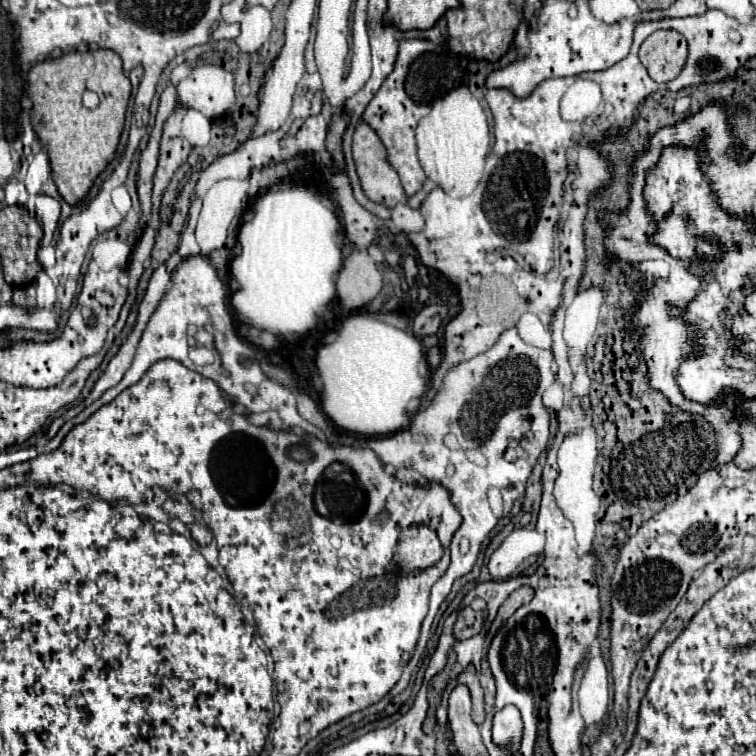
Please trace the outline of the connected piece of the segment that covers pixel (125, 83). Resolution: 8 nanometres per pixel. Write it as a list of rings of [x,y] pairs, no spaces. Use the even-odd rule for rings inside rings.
[[[97,49],[67,53],[57,59],[35,63],[29,71],[29,99],[33,101],[31,125],[47,149],[53,181],[69,205],[79,205],[95,179],[115,157],[125,123],[125,109],[131,97],[129,77],[123,73],[121,57],[115,51]],[[95,91],[101,99],[97,109],[83,107],[83,93]]]

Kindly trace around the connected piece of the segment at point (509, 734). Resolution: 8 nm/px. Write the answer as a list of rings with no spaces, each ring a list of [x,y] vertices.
[[[505,705],[493,717],[493,739],[501,745],[507,743],[515,749],[521,727],[523,727],[523,723],[521,723],[521,717],[519,717],[519,711],[515,709],[515,705]]]

